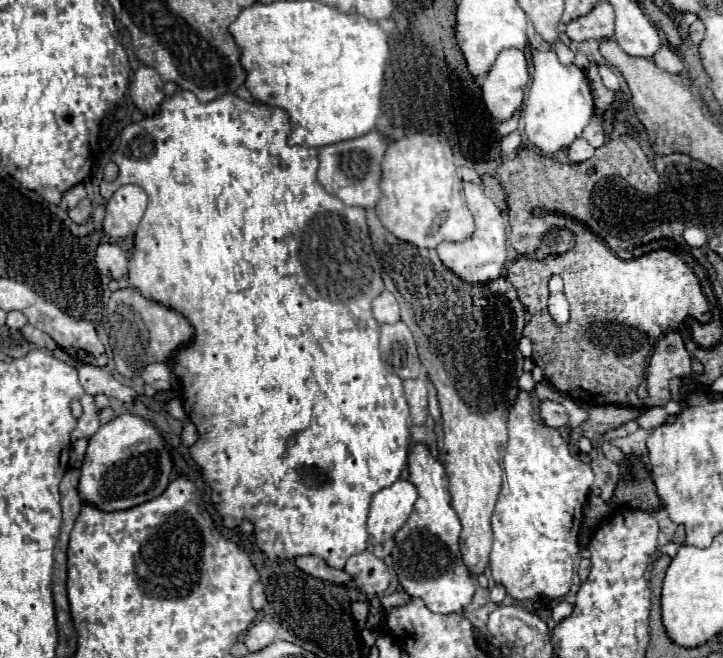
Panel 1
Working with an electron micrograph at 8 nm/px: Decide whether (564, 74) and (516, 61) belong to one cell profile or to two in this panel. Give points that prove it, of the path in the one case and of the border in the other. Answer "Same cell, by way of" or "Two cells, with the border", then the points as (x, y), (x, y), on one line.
Two cells, with the border (521, 110), (521, 108), (523, 108), (524, 101), (526, 101), (526, 91), (528, 91), (528, 87), (530, 86), (531, 82), (531, 61)

